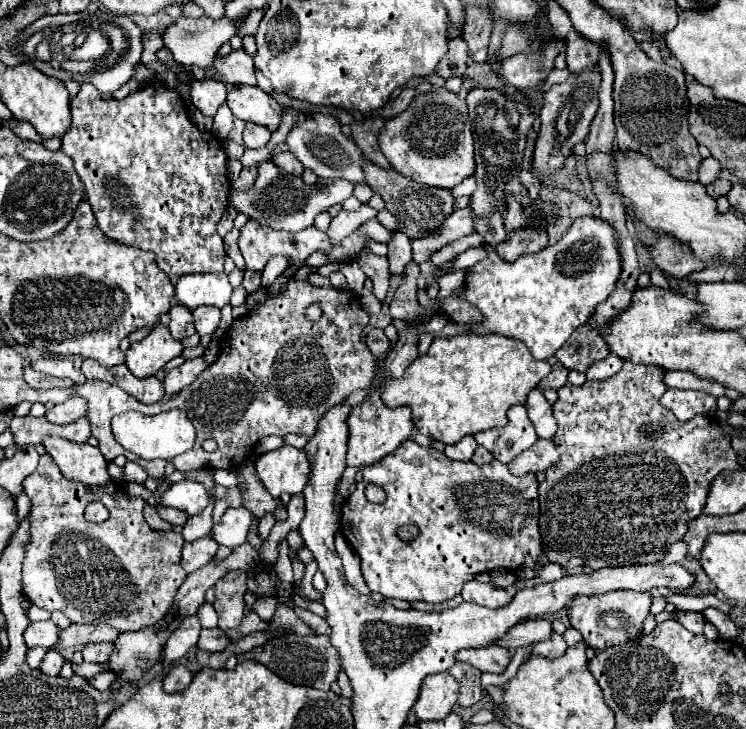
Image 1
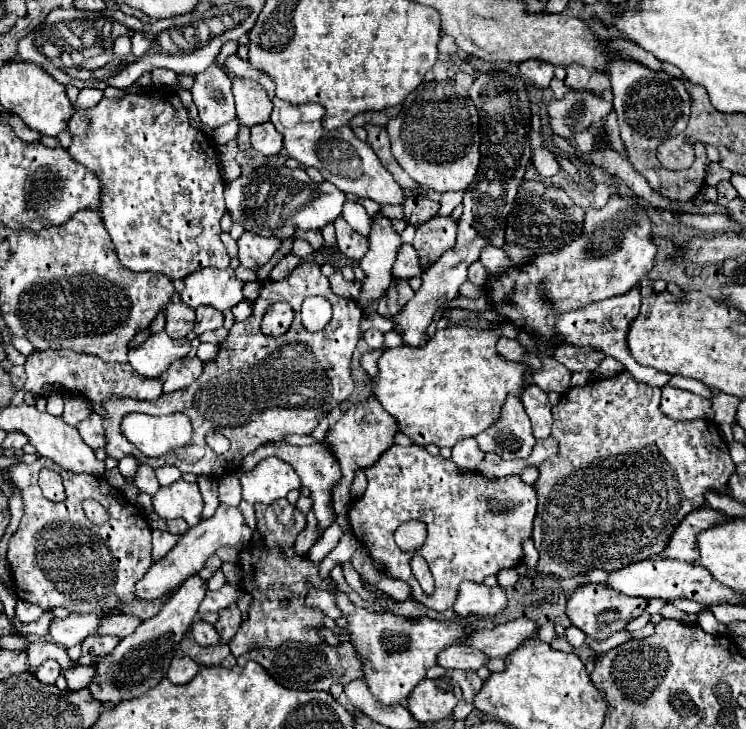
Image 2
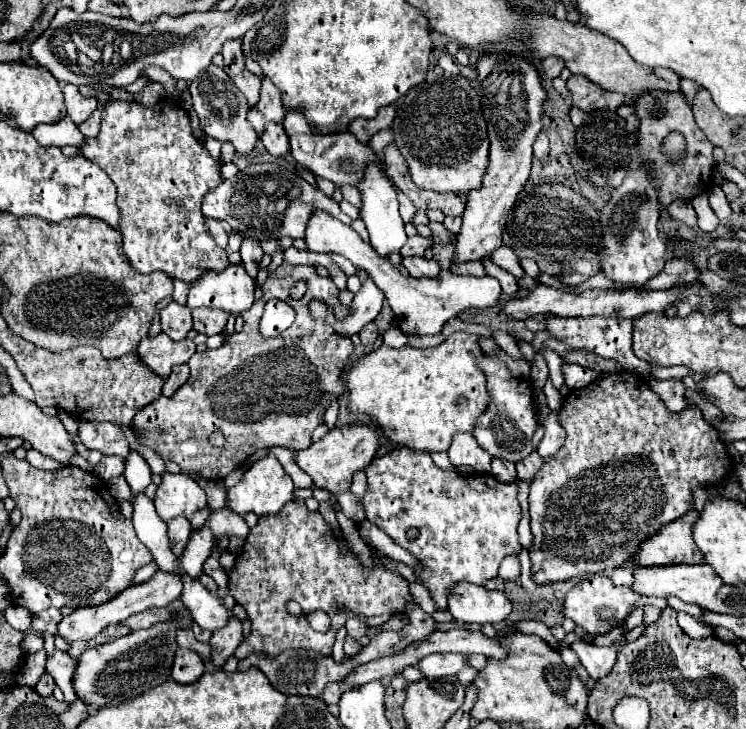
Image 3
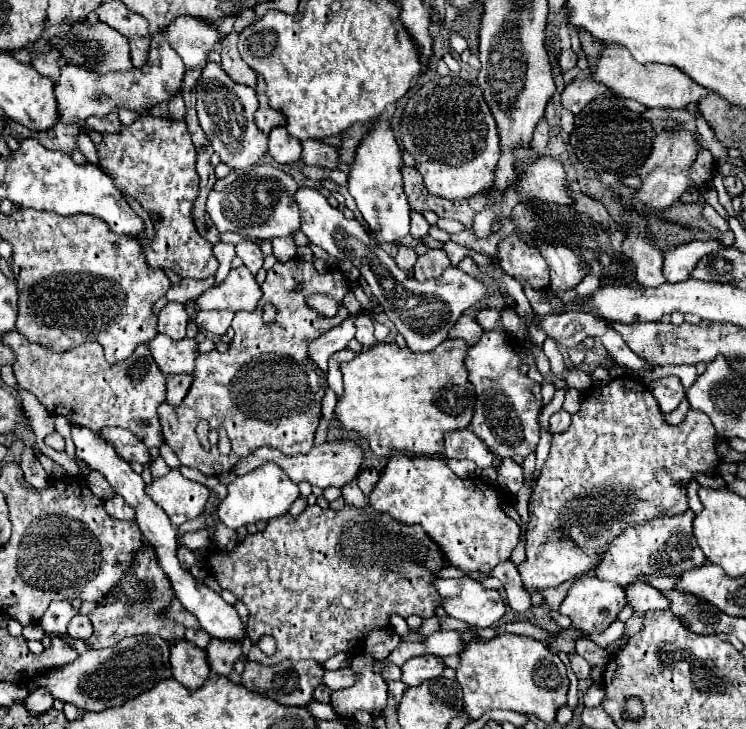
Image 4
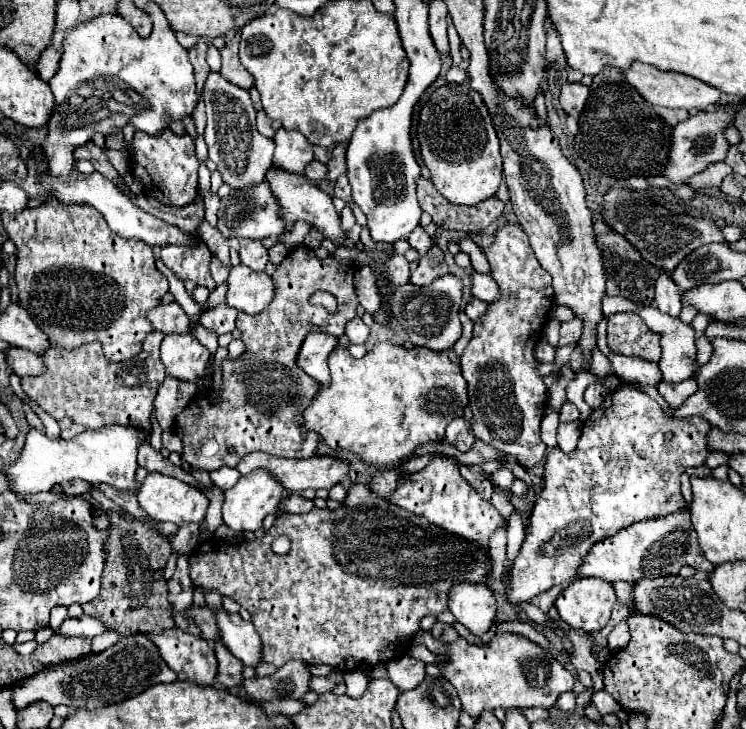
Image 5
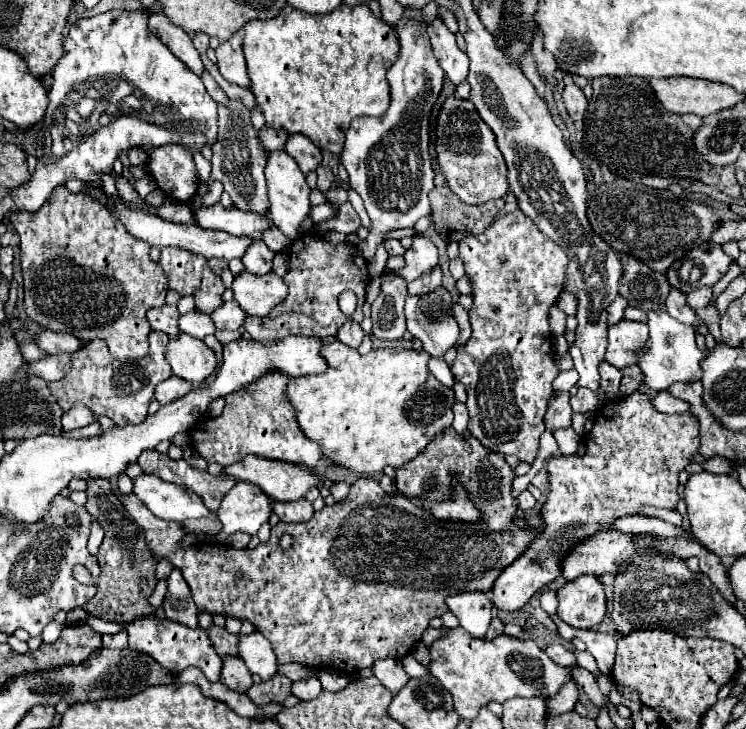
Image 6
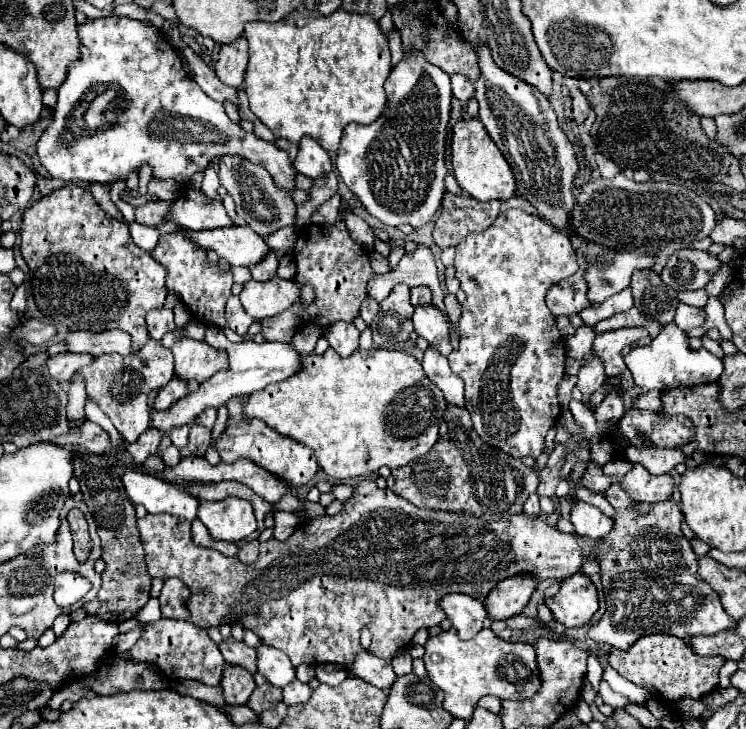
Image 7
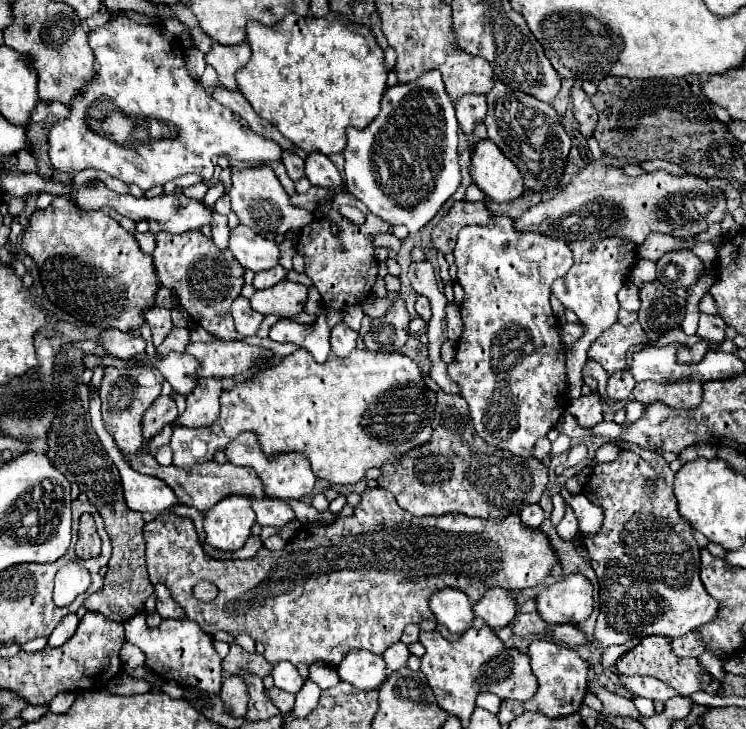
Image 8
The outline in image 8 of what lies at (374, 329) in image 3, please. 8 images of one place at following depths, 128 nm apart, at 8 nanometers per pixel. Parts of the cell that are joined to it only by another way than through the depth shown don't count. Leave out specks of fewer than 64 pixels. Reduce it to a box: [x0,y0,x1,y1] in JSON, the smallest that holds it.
[330,322,358,358]

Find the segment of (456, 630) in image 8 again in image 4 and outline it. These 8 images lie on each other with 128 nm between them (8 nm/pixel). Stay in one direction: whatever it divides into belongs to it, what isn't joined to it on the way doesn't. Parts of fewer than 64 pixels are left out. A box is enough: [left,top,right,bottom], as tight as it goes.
[434,578,506,628]

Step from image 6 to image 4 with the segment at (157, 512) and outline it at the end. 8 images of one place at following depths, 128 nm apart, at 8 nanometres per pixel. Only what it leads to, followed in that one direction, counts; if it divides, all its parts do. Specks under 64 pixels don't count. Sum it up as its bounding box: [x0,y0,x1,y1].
[106,470,210,528]

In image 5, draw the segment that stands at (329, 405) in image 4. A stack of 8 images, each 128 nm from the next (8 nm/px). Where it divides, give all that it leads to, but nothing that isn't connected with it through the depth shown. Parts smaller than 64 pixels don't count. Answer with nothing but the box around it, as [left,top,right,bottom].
[298,334,338,386]

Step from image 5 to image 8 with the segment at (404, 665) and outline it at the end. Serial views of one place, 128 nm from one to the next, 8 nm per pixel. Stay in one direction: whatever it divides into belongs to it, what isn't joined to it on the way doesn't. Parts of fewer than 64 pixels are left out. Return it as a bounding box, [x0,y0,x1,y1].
[338,650,388,690]

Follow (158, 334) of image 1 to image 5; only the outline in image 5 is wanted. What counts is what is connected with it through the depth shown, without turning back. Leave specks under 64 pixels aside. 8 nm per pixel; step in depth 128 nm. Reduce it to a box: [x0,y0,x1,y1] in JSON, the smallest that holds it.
[160,334,210,382]

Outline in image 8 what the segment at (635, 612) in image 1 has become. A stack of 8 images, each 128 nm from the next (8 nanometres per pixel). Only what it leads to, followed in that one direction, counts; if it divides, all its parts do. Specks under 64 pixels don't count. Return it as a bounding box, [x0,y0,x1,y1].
[538,574,594,624]

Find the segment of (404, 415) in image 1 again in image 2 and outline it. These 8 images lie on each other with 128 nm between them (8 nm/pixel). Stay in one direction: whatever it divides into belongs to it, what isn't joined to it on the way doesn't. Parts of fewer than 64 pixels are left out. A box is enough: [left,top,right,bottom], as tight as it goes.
[326,346,398,514]

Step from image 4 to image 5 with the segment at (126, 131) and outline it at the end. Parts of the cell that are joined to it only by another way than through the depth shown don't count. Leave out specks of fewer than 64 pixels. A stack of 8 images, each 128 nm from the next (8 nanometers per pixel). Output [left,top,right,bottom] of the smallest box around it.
[130,128,216,290]

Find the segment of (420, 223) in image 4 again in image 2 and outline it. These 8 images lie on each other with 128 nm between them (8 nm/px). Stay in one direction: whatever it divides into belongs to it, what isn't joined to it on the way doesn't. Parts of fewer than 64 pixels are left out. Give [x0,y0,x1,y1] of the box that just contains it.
[272,98,404,204]

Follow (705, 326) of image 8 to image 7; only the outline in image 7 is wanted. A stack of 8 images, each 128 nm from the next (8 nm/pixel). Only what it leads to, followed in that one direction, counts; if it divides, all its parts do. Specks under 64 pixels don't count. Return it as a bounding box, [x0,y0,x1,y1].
[674,302,704,330]

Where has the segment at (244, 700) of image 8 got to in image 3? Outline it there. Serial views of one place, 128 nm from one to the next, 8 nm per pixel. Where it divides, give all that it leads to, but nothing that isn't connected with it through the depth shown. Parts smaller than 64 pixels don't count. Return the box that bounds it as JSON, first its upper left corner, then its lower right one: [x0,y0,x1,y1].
[210,616,242,666]

